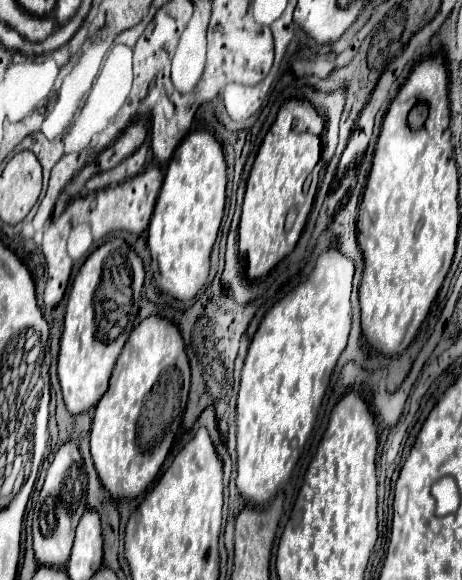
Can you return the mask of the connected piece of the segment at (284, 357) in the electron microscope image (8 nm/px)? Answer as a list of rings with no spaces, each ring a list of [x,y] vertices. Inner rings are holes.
[[[331,248],[327,254],[321,254],[307,282],[301,282],[265,314],[257,334],[251,340],[241,370],[241,386],[237,396],[237,490],[257,506],[273,500],[279,486],[289,480],[299,454],[313,430],[333,368],[347,344],[351,328],[349,296],[353,272],[355,264],[339,250]]]

